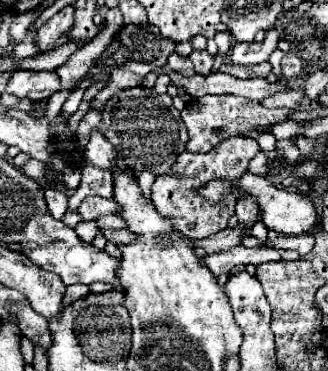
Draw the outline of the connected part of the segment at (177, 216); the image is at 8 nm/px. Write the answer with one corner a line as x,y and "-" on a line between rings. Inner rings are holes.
228,137
222,143
218,143
212,151
198,155
184,151
178,155
178,159
172,165
170,173
158,175
152,185
152,203
156,205
156,211
168,217
172,223
176,223
176,229
188,237
188,239
206,239
222,229
228,227
228,219
234,215
236,205
236,191
224,197
220,203
210,203
206,197
198,195
198,189
204,187
212,179
224,179
230,181
234,187
238,185
238,179
248,171
250,159
258,153
258,145
254,139
246,137

